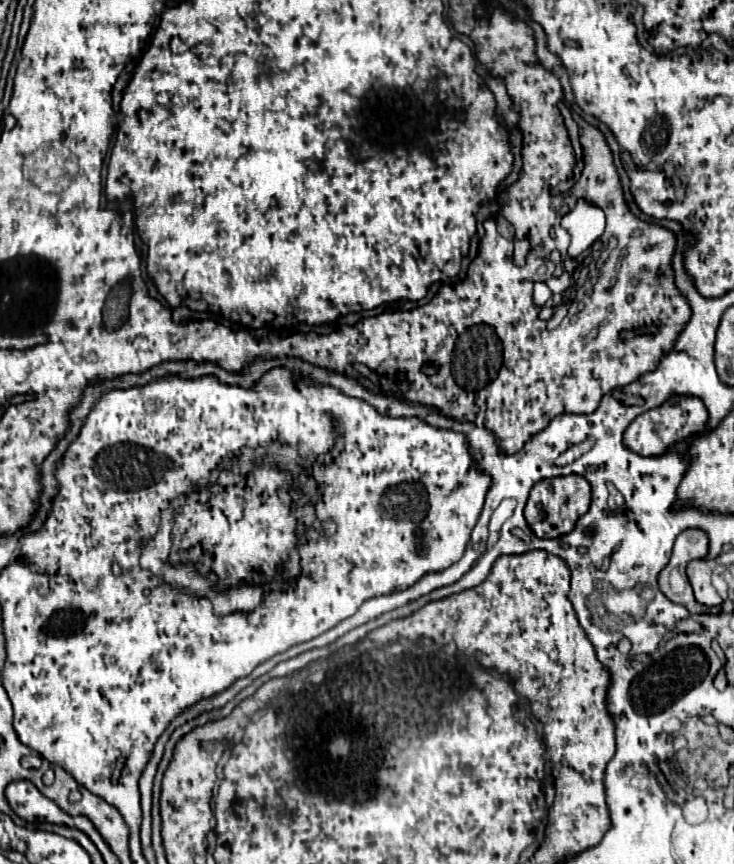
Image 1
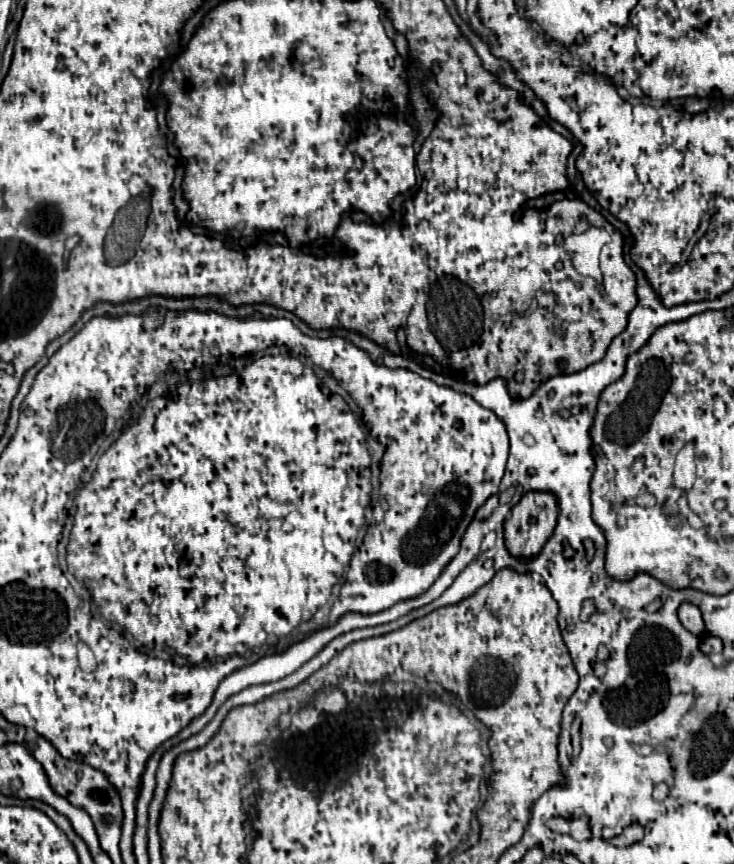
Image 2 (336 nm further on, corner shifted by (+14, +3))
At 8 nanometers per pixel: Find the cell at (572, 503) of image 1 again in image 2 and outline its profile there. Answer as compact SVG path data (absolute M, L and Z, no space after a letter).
M528 491L522 499L512 507L510 519L504 523L504 539L506 547L516 557L534 557L544 547L548 537L554 533L558 521L558 499L546 491Z

